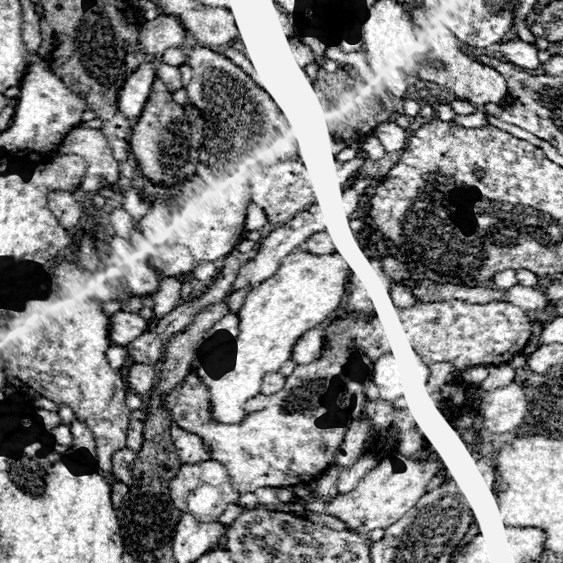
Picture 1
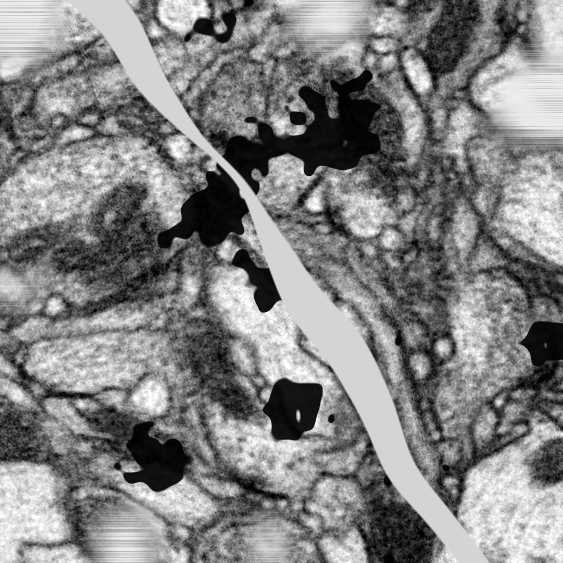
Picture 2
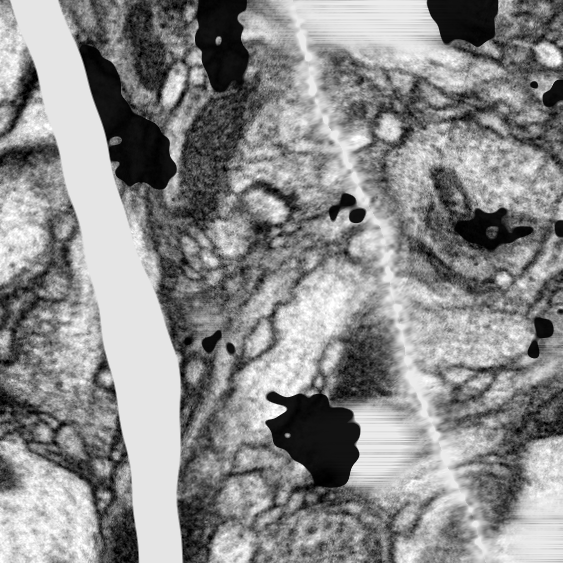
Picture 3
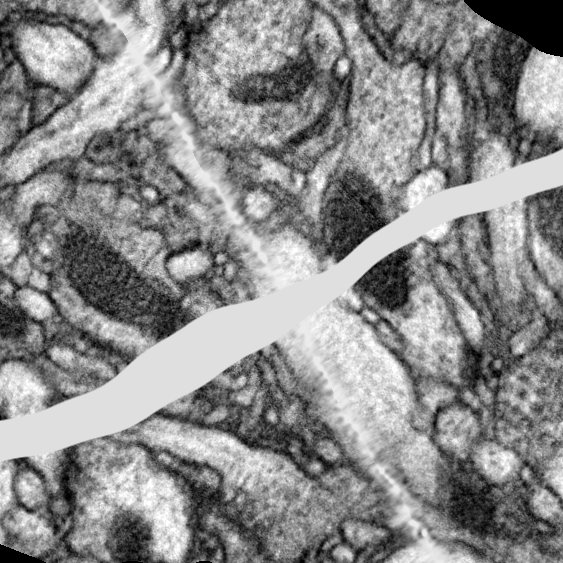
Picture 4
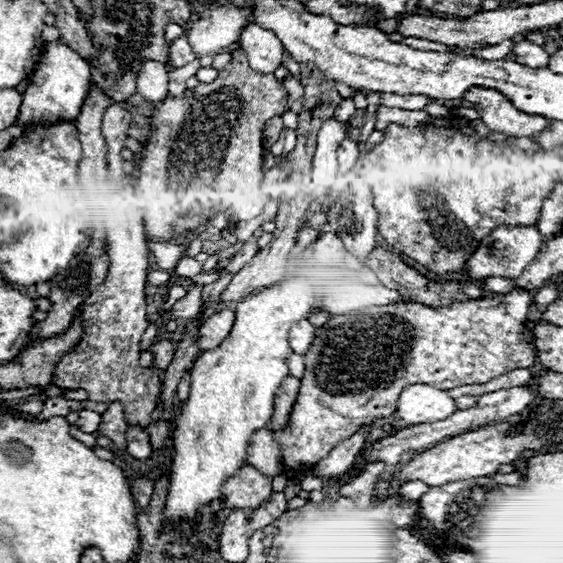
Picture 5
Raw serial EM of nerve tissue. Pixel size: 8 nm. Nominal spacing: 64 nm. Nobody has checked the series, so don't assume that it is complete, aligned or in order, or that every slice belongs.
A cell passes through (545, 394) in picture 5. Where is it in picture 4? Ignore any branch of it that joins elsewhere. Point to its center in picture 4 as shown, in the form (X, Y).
(458, 42)

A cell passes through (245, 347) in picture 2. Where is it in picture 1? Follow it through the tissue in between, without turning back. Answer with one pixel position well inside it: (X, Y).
(307, 350)

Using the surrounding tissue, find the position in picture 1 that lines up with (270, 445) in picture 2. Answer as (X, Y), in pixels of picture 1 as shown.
(275, 435)

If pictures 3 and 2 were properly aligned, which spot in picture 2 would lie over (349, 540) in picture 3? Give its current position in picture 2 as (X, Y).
(232, 552)

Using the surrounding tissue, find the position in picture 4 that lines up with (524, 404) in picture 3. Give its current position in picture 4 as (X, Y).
(475, 107)

